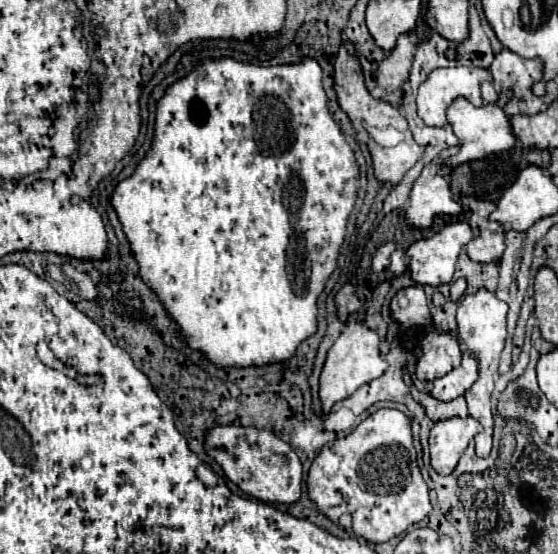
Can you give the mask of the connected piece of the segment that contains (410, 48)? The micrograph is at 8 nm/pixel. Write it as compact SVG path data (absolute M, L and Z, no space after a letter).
M402 34L396 42L396 48L382 60L378 68L378 86L386 88L388 92L398 90L410 74L414 62L414 44L408 40L406 34Z

